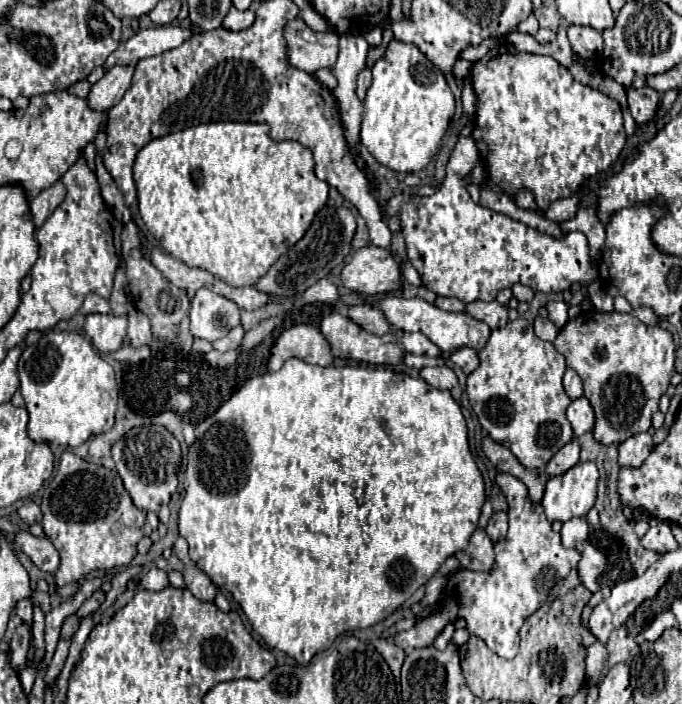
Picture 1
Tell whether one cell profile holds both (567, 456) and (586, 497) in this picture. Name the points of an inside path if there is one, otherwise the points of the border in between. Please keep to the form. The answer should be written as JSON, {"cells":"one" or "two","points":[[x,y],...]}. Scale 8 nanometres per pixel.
{"cells":"two","points":[[549,477],[557,477],[563,475],[564,473],[566,473],[566,471],[569,471],[572,467],[574,467],[574,465],[577,465],[580,462]]}

